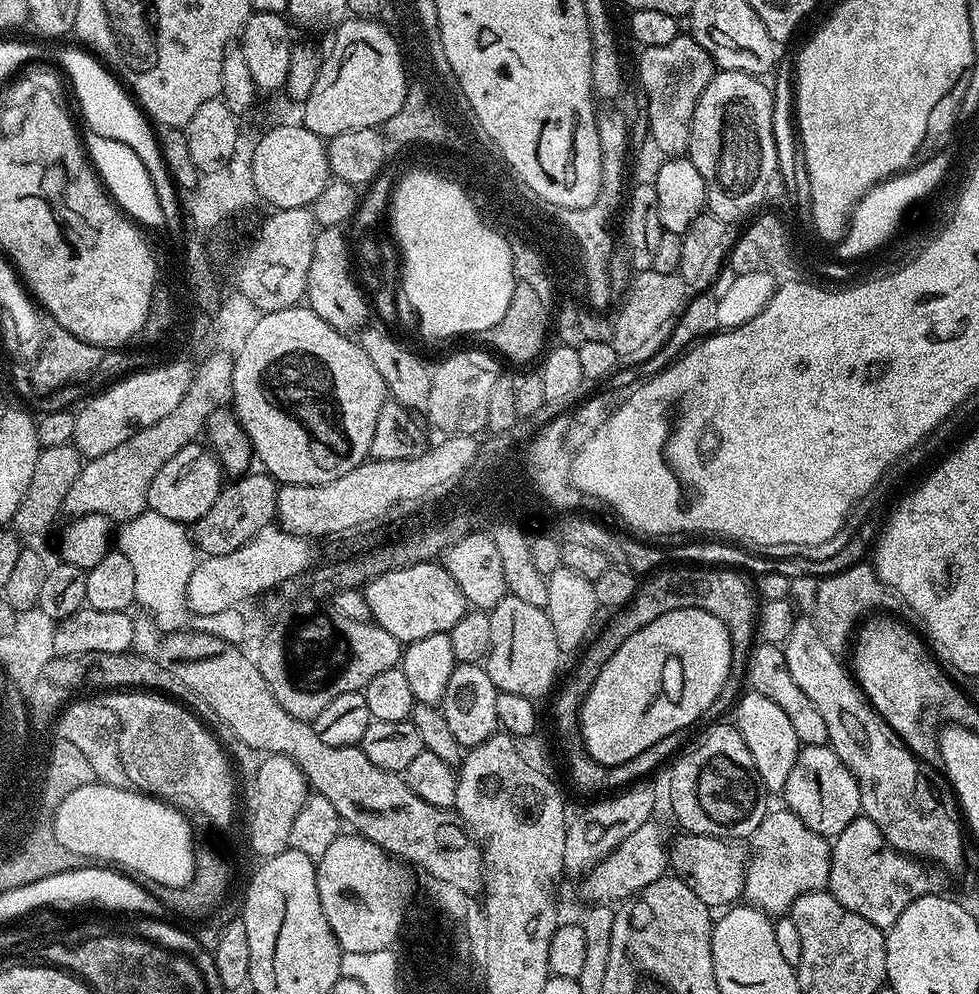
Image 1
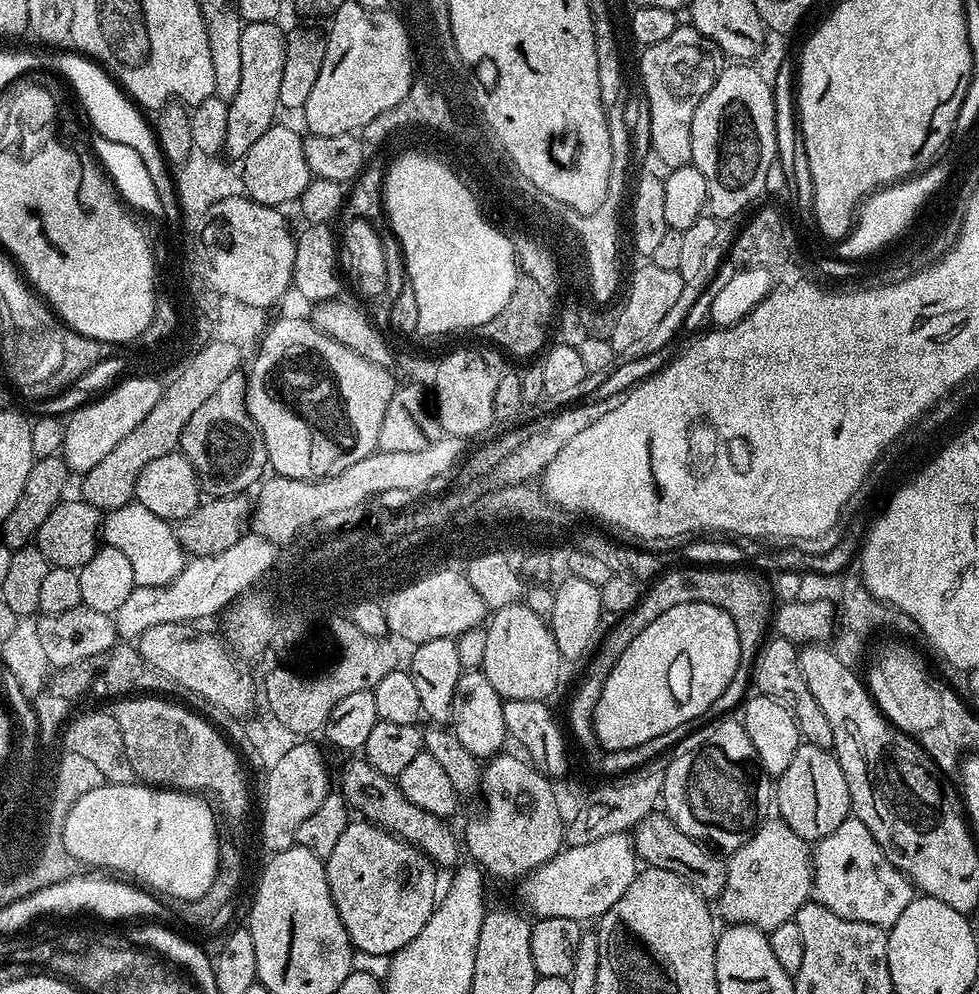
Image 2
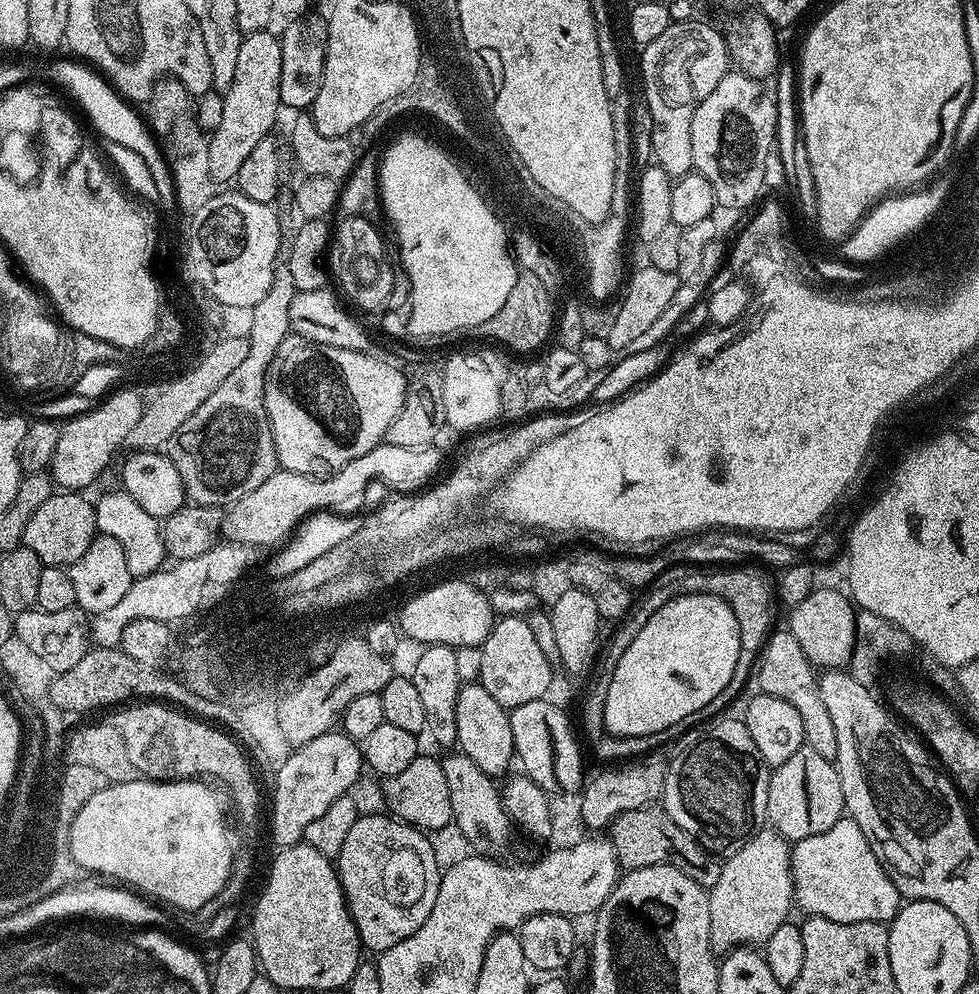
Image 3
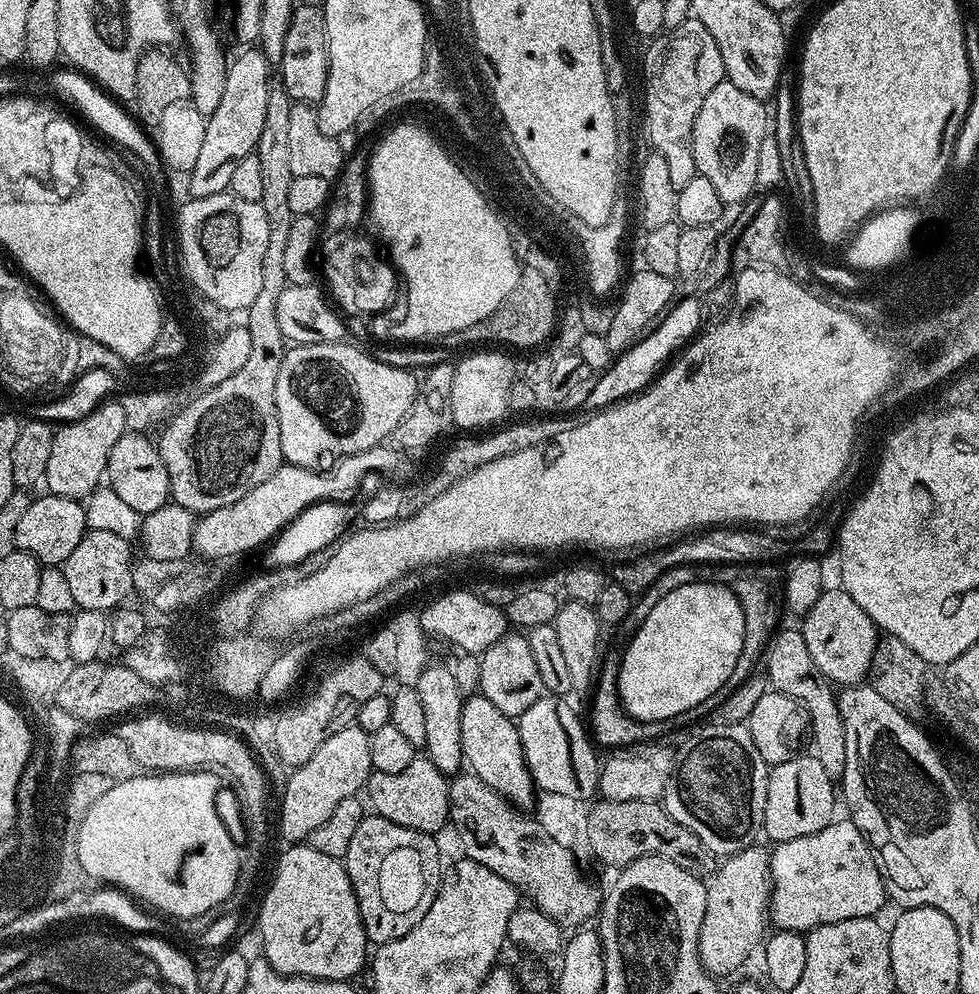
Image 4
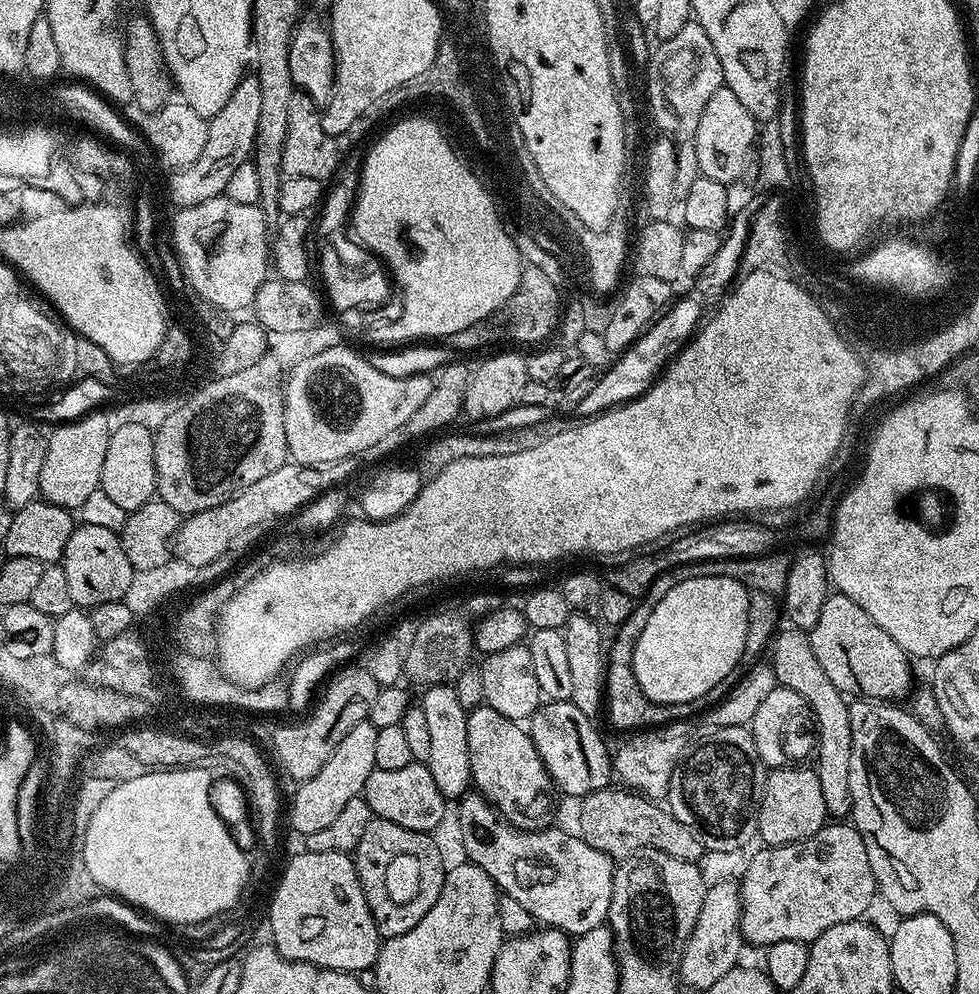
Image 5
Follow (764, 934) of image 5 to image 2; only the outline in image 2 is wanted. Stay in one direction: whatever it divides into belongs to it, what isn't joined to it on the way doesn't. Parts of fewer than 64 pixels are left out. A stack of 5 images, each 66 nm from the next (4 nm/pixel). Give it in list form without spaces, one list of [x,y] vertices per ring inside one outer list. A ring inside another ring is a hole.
[[[851,814],[838,830],[834,830],[834,834],[826,834],[826,838],[815,841],[812,866],[815,903],[854,922],[866,922],[890,930],[914,898],[912,881],[888,861],[888,855],[880,849],[878,842],[874,842],[874,834],[866,830],[866,822]]]

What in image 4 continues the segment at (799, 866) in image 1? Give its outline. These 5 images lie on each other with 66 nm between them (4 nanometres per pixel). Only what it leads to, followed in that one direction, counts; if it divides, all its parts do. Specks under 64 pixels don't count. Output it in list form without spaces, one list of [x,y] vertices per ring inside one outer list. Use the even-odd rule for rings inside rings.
[[[760,846],[744,848],[736,852],[733,856],[727,857],[724,864],[712,877],[707,877],[706,883],[706,914],[702,917],[702,930],[698,938],[698,954],[702,966],[713,978],[728,976],[731,972],[736,972],[744,964],[744,959],[752,951],[761,947],[765,939],[764,923],[769,923],[768,902],[770,899],[770,877],[772,865],[767,851],[763,852]]]

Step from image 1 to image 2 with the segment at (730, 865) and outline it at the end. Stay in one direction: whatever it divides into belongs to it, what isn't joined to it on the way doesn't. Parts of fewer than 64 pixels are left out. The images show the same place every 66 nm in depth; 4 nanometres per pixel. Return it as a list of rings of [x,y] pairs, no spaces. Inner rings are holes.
[[[654,810],[649,816],[642,818],[631,833],[631,838],[637,857],[647,867],[670,870],[678,874],[678,878],[685,880],[705,900],[715,901],[726,886],[727,863],[723,859],[719,860],[715,856],[717,853],[707,843],[691,840],[686,834],[682,834],[682,830],[678,830],[676,823],[663,811]]]

